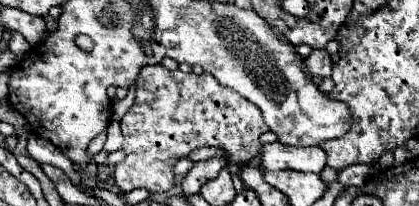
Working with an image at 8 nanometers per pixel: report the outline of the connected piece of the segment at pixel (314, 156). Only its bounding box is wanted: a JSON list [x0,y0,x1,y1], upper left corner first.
[261,142,327,174]

